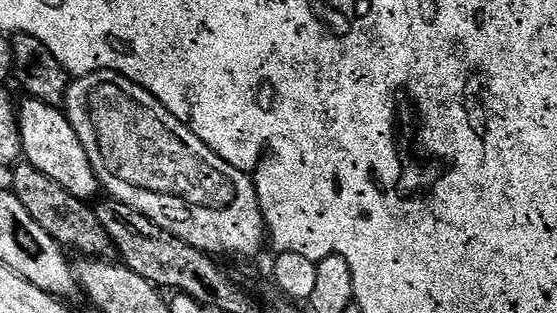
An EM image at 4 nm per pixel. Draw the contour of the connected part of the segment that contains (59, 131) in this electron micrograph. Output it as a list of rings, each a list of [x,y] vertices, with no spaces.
[[[26,99],[23,102],[18,105],[18,126],[25,164],[36,167],[36,171],[44,171],[48,179],[60,183],[60,187],[76,195],[76,199],[93,202],[100,193],[98,176],[92,167],[92,159],[88,159],[88,151],[84,151],[84,143],[80,143],[80,135],[76,135],[65,112],[59,106],[43,101]]]

